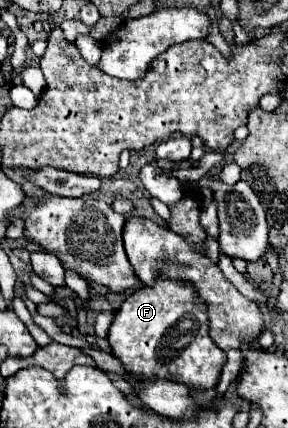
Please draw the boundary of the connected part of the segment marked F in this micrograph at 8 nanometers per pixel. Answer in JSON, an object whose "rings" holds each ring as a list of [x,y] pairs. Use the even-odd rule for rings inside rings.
{"rings":[[[160,279],[154,287],[142,287],[122,303],[108,329],[108,343],[112,355],[120,359],[124,371],[132,375],[132,379],[142,379],[142,381],[168,379],[174,383],[184,383],[186,387],[198,391],[214,389],[220,379],[220,371],[226,363],[224,351],[208,335],[208,311],[204,301],[198,299],[190,283],[178,283],[170,279]]]}

